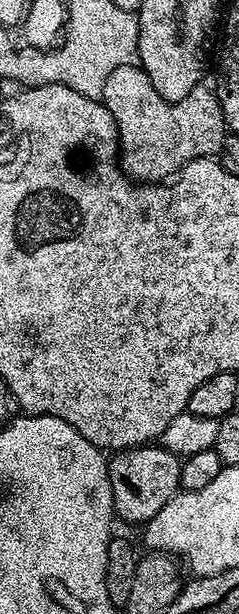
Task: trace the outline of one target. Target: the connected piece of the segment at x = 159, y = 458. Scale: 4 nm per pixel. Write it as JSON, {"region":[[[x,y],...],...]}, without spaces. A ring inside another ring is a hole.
{"region":[[[161,446],[124,448],[115,451],[108,463],[114,515],[119,521],[127,520],[130,524],[145,525],[146,521],[160,514],[160,510],[164,510],[167,502],[180,491],[182,460],[176,453]]]}

